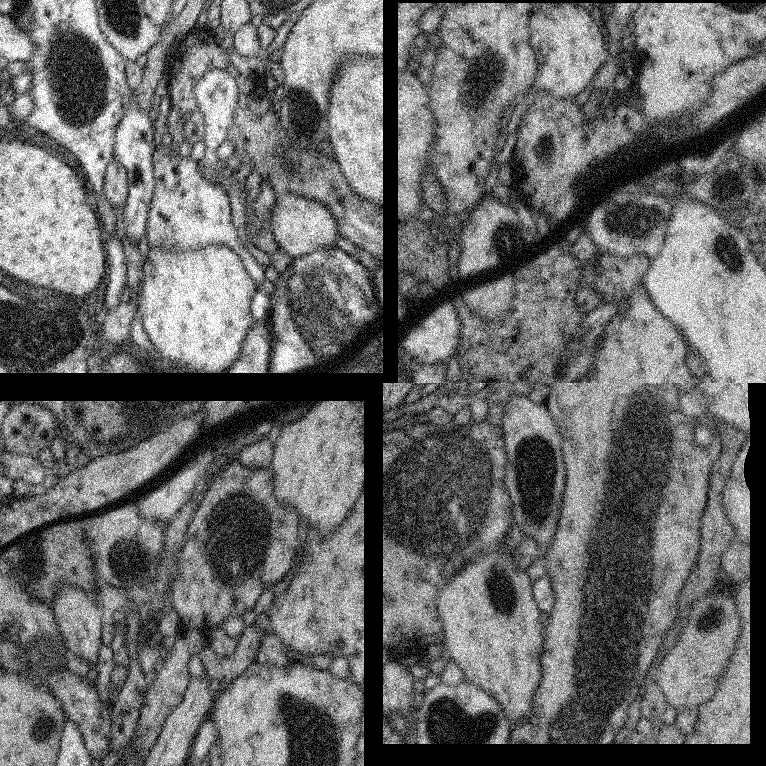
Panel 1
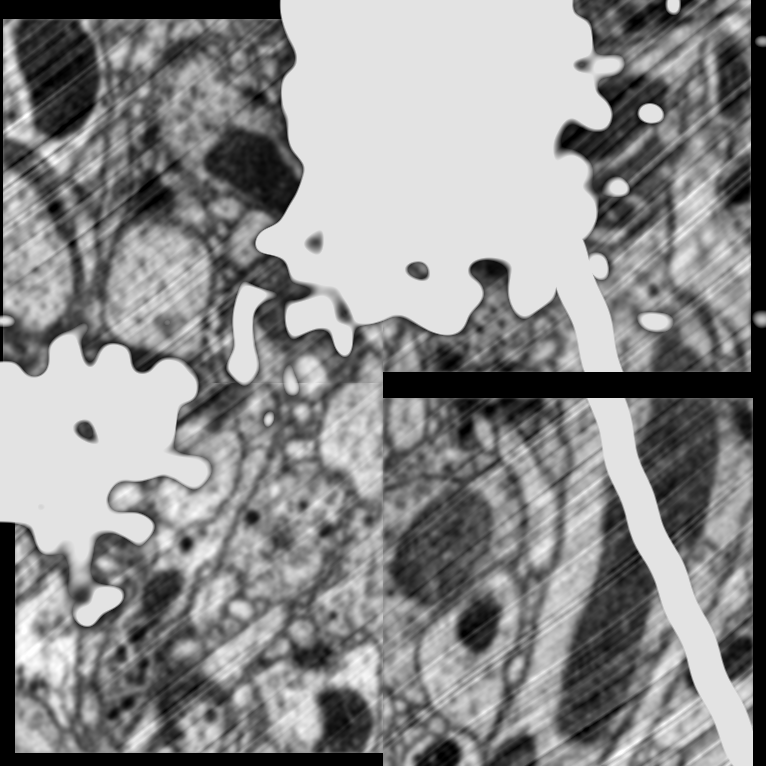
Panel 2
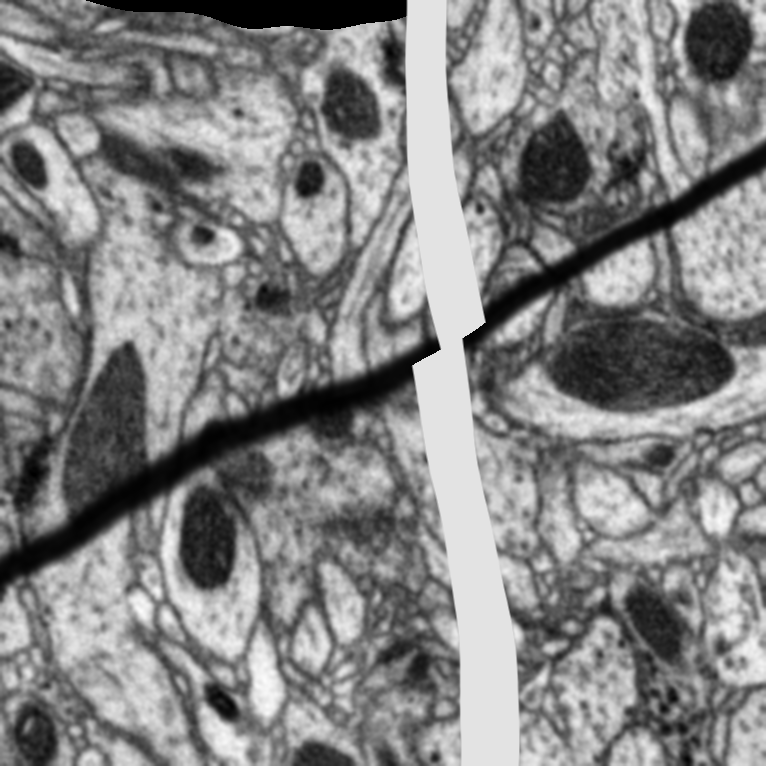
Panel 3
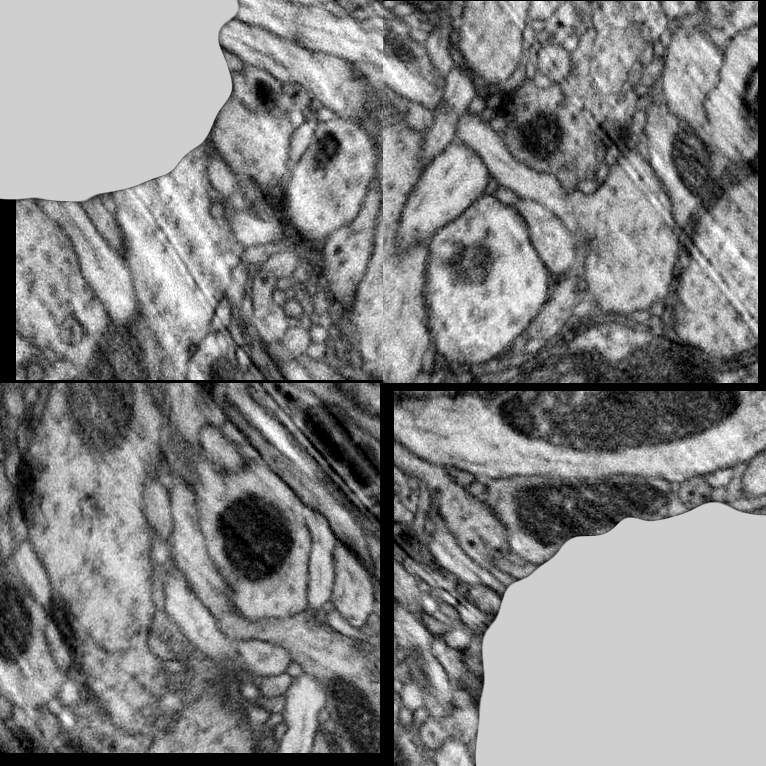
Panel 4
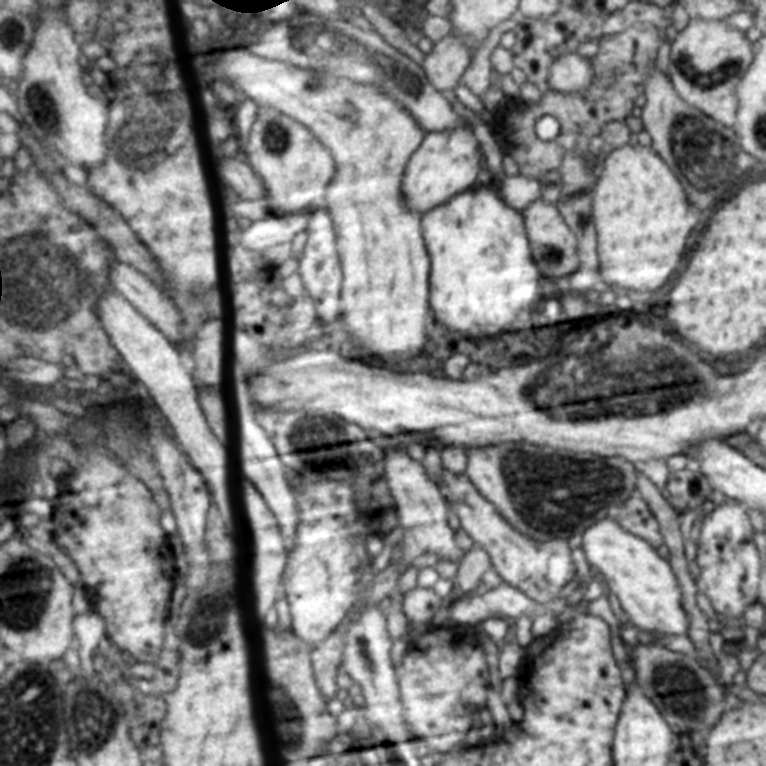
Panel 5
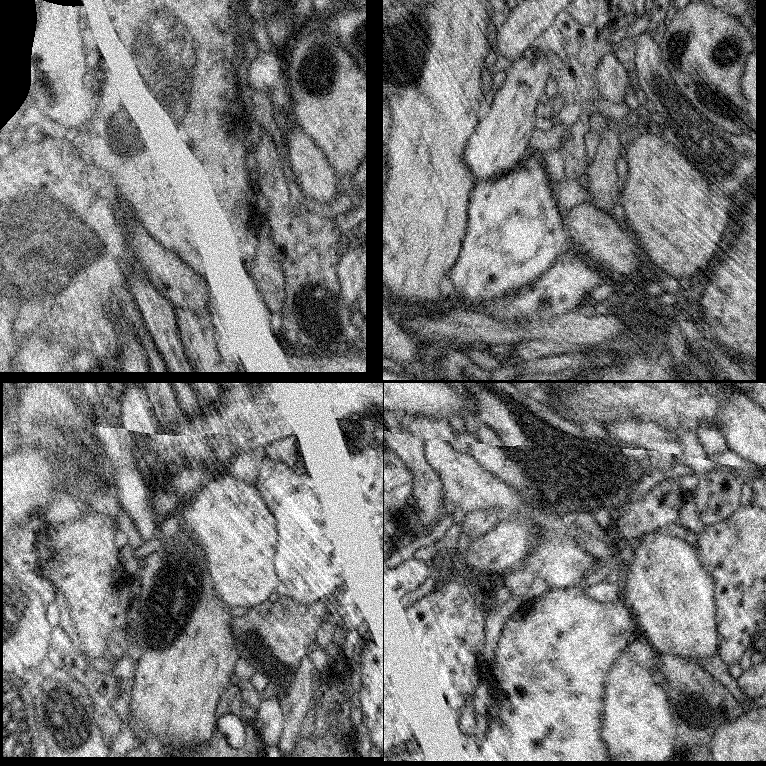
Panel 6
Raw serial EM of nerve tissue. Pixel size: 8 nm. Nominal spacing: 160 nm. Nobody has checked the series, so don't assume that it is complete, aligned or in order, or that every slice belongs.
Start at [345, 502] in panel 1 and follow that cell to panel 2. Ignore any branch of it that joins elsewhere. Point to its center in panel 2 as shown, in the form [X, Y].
[362, 437]

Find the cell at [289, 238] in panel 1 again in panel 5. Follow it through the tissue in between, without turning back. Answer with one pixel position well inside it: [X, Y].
[554, 248]

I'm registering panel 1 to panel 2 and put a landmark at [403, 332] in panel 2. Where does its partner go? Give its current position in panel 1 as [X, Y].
[435, 330]

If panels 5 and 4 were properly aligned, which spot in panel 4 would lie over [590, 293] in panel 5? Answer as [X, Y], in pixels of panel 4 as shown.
[595, 298]

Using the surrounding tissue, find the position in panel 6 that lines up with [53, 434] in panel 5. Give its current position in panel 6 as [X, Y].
[30, 460]

